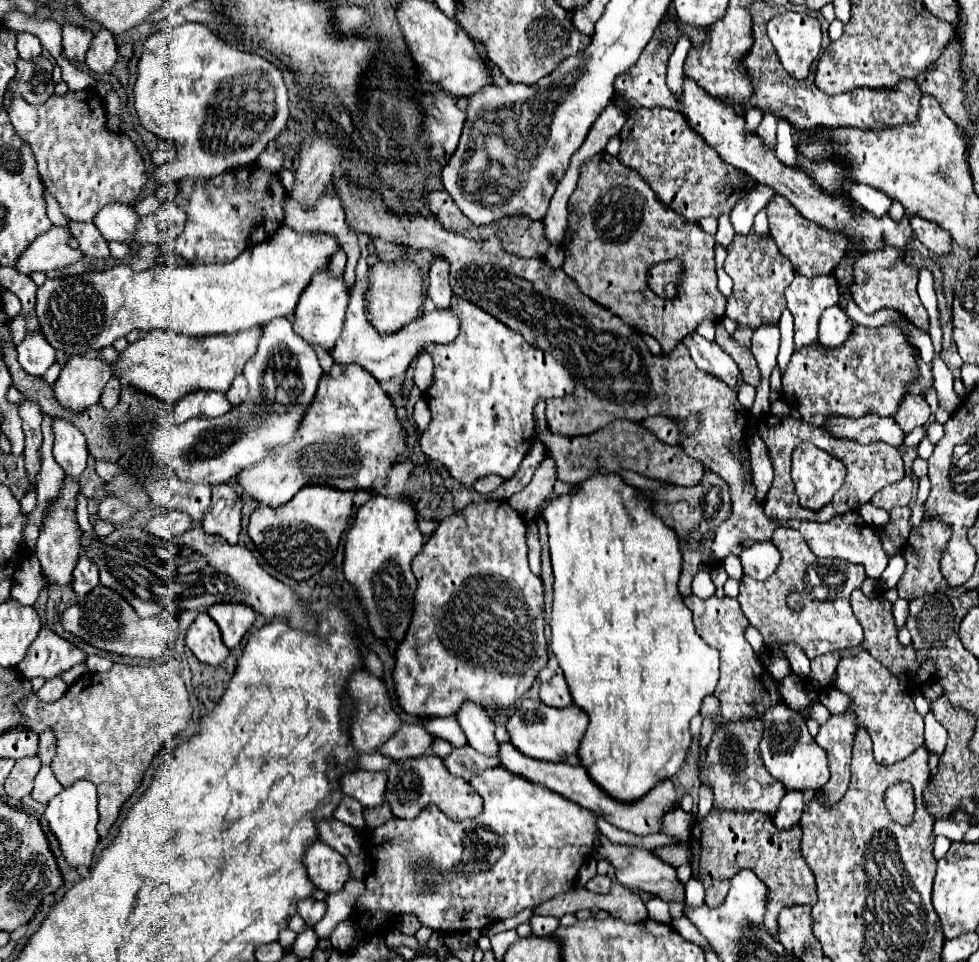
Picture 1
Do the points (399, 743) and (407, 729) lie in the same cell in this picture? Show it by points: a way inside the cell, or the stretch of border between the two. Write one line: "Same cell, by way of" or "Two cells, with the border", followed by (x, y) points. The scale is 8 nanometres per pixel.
Same cell, by way of (401, 736)

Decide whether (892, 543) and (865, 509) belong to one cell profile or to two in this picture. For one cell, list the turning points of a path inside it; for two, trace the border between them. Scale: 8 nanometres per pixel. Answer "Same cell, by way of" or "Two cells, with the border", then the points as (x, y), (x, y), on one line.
Two cells, with the border (875, 527), (886, 526), (886, 524), (890, 522), (889, 511)

